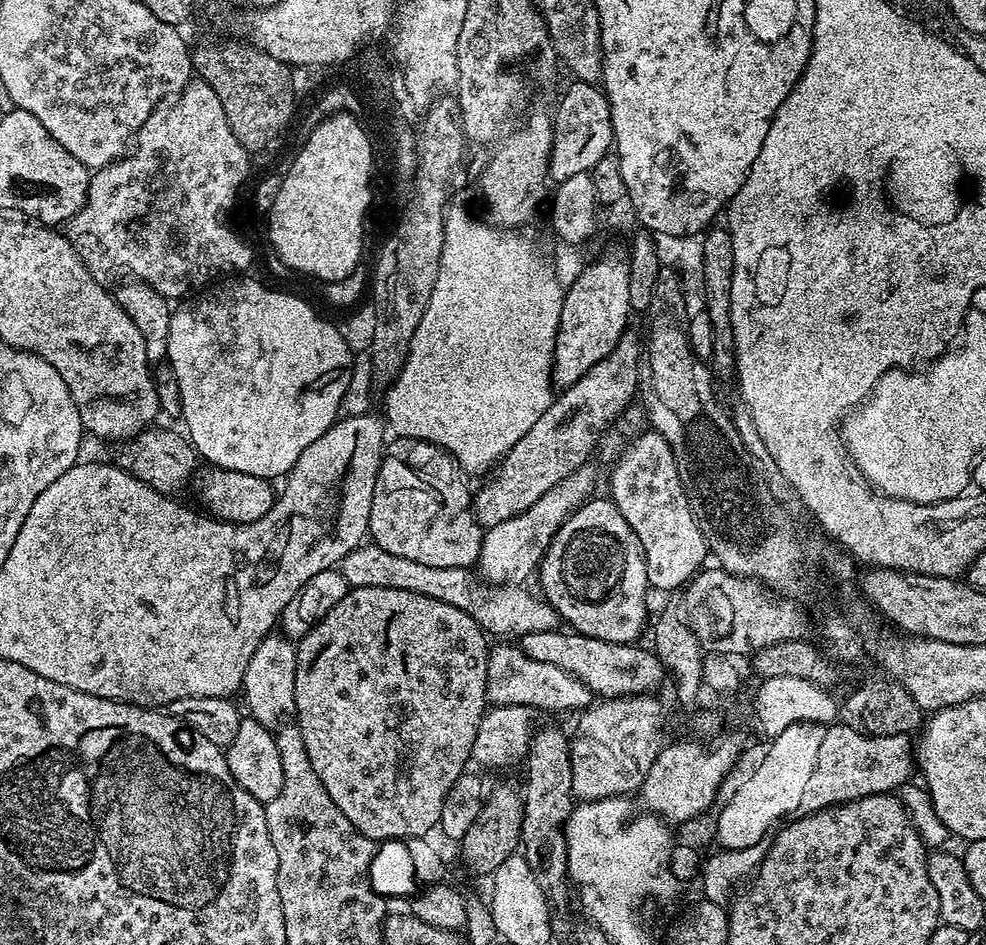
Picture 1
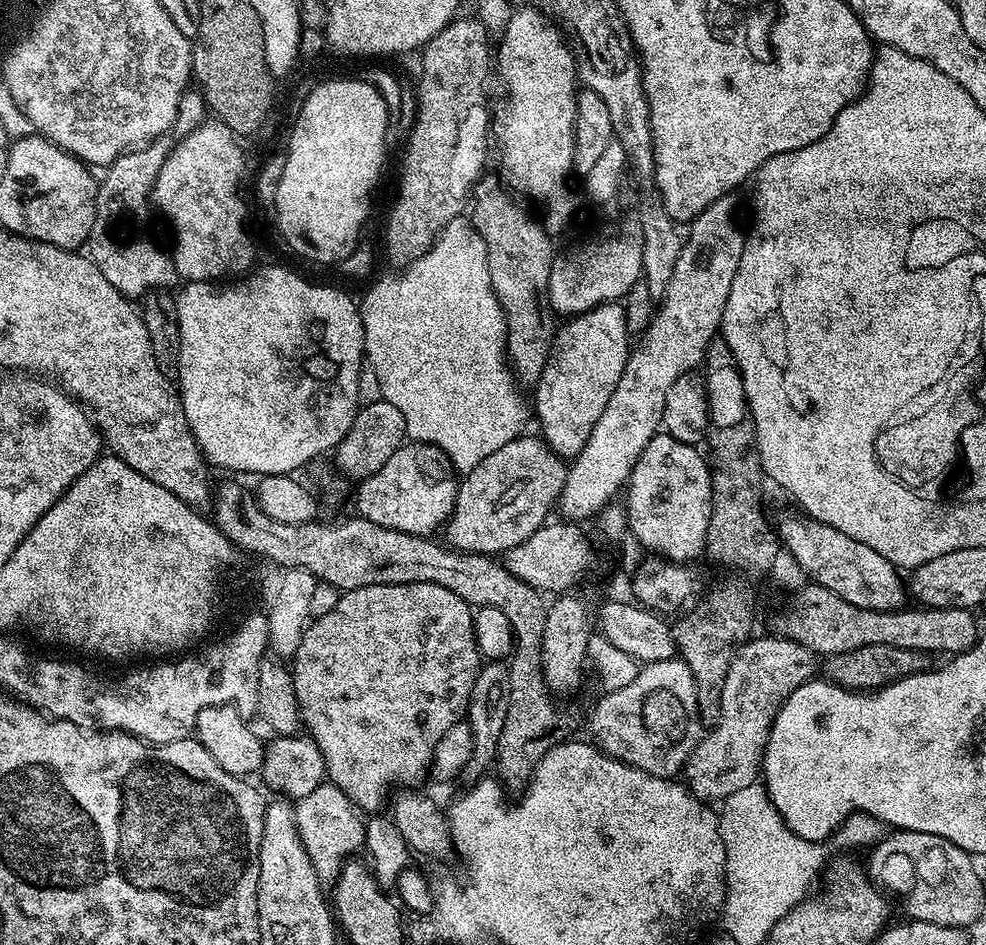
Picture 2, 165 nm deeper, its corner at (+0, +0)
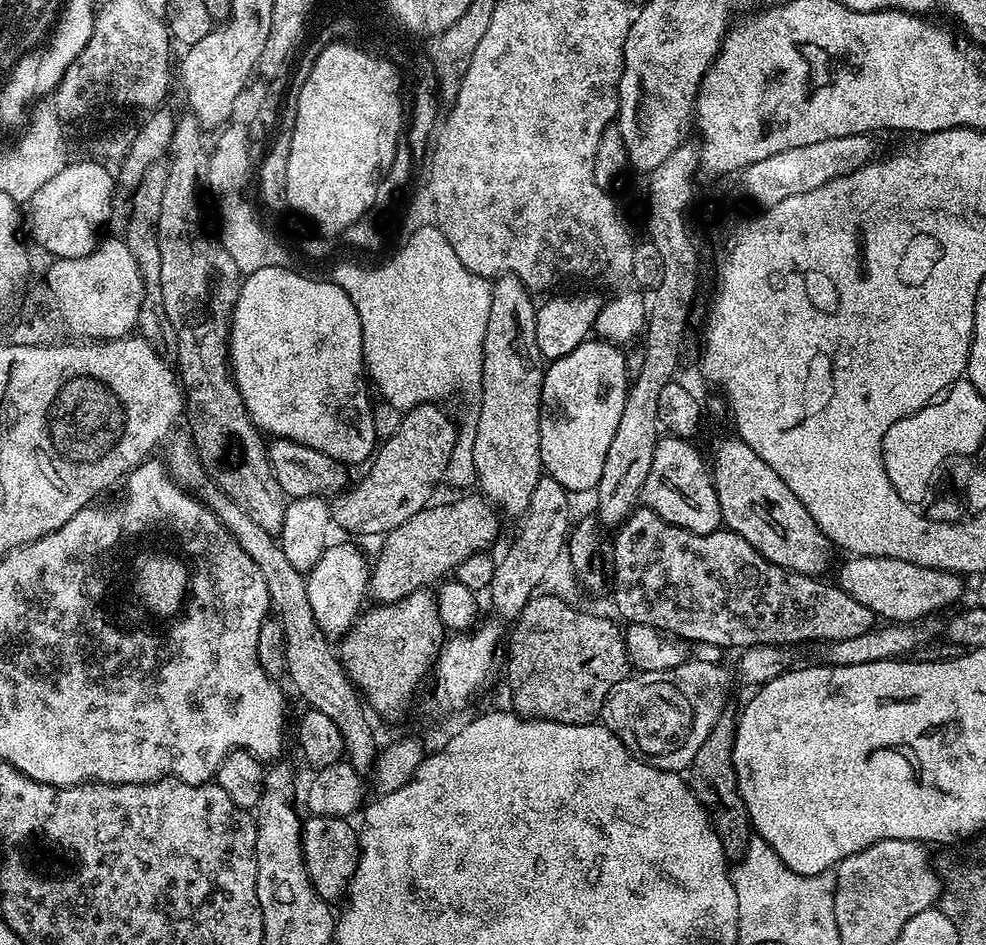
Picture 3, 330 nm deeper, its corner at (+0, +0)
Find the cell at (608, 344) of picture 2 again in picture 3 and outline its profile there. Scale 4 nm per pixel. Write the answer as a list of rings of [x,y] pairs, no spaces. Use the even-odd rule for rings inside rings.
[[[589,338],[570,354],[551,361],[545,367],[540,399],[540,462],[543,471],[568,493],[590,491],[600,483],[602,466],[606,466],[606,450],[610,450],[614,430],[618,430],[622,406],[626,406],[630,387],[624,355],[617,345],[608,340]]]

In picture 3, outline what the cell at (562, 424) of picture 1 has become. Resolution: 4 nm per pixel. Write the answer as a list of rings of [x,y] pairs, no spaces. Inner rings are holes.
[[[472,494],[461,495],[464,496],[461,500],[452,500],[449,504],[433,503],[423,508],[418,514],[414,514],[414,518],[406,518],[402,526],[386,533],[382,540],[384,545],[380,548],[380,557],[374,560],[368,573],[368,596],[371,599],[374,598],[373,601],[376,604],[393,604],[410,594],[427,589],[435,585],[441,578],[455,573],[459,564],[466,561],[471,555],[489,551],[488,547],[495,542],[496,535],[500,532],[501,517],[497,509],[489,504],[483,495],[468,495]]]

